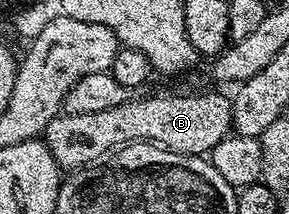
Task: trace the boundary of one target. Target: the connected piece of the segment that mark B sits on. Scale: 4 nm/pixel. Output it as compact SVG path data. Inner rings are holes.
M193 92L190 96L130 98L119 106L111 106L111 110L98 110L96 114L62 114L45 127L43 139L62 170L85 170L121 145L138 142L157 144L175 154L205 156L232 132L232 99L221 92Z

